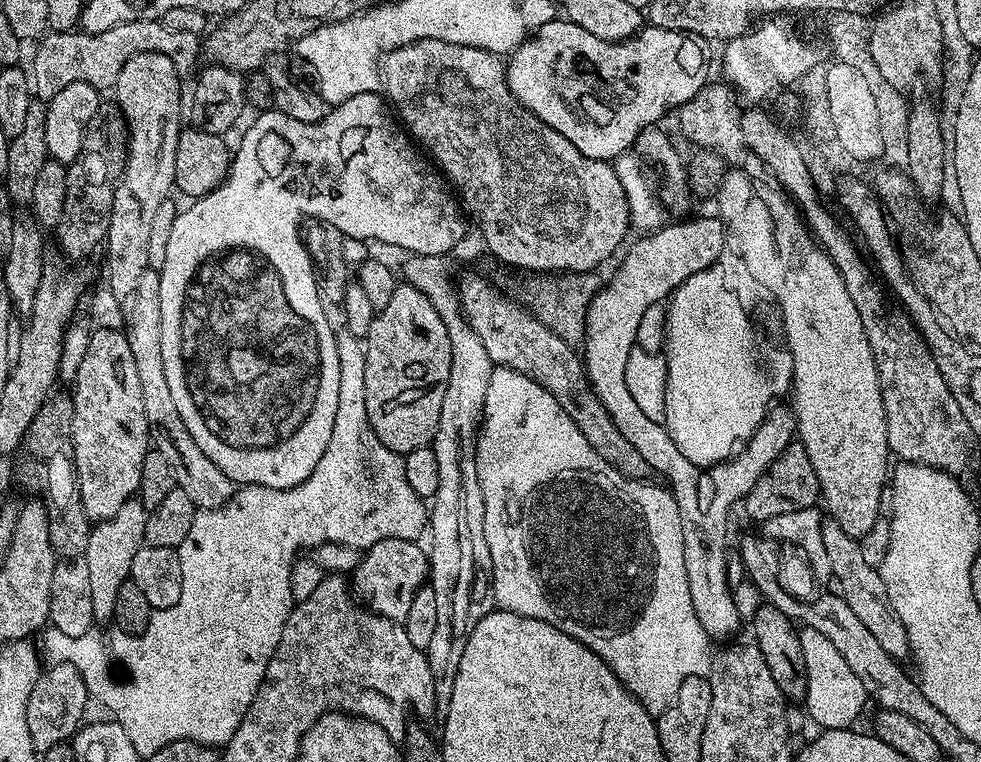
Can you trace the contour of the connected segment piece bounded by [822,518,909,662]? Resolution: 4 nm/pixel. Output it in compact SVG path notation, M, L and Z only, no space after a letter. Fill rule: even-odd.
M828 518L822 528L822 546L826 546L828 572L836 579L836 584L840 587L837 588L839 595L844 597L846 606L850 606L850 610L854 610L854 614L866 625L866 630L878 638L886 654L890 654L896 661L903 661L903 656L909 655L906 626L902 626L902 618L898 618L886 594L886 582L882 582L880 569L865 561L859 539L846 534L846 530L842 530L836 520Z

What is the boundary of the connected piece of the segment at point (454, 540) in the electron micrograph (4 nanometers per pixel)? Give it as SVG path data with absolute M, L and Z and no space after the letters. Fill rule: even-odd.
M409 255L404 264L403 279L412 284L430 302L434 302L434 310L446 322L446 330L450 334L451 382L443 395L442 409L438 418L438 430L434 434L431 447L438 458L438 490L430 504L430 536L432 532L432 548L430 547L430 586L434 590L434 598L438 598L438 623L434 629L430 646L426 650L430 678L434 678L434 694L437 709L447 709L452 691L454 678L458 674L458 662L462 662L462 650L466 650L466 642L478 626L478 622L493 611L492 599L492 563L490 550L486 546L484 533L484 503L482 490L478 486L478 470L476 469L476 442L479 439L479 429L484 415L486 390L490 386L492 369L494 367L490 354L486 354L486 346L474 334L474 330L464 319L460 311L460 301L454 289L454 280L448 277L448 260L442 256L414 256Z

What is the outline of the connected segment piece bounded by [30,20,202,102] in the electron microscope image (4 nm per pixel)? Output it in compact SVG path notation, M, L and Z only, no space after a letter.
M135 20L122 26L114 26L110 30L102 30L102 34L89 34L83 30L49 31L35 48L36 53L32 56L32 68L30 67L30 84L35 95L45 102L52 100L58 90L66 90L66 86L74 82L93 84L98 90L111 89L118 74L122 74L122 66L126 66L126 62L134 54L166 54L170 62L174 62L174 70L181 74L192 71L195 73L201 63L199 60L202 60L200 36L182 30L166 30L160 20Z

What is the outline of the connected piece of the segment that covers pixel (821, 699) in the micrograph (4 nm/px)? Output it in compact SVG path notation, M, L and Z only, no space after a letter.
M804 626L799 629L802 642L802 662L806 662L806 686L808 693L803 698L803 707L808 707L808 716L817 724L817 729L852 728L855 720L870 704L868 692L858 679L858 674L850 670L846 658L835 648L834 642L818 630Z

